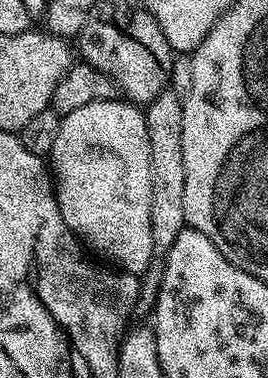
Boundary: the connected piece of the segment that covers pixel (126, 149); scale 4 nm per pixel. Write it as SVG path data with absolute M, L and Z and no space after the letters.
M119 97L81 105L81 109L73 109L73 113L60 118L49 159L53 164L55 200L67 228L100 260L120 271L142 276L152 266L151 259L155 255L153 228L149 226L149 133L145 129L144 112L136 104Z

